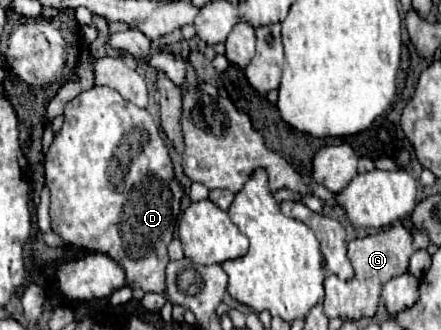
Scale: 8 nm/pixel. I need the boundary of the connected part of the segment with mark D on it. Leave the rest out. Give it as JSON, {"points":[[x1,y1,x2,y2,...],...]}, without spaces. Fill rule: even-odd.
{"points":[[92,87,82,91,64,109,64,125,46,153,44,169,52,197,52,229,70,245,100,251,118,261,126,271,128,287,162,293,162,273,170,261,166,247,172,241,180,215,182,185,174,179,168,147,160,137,152,115,126,101,110,87]]}

